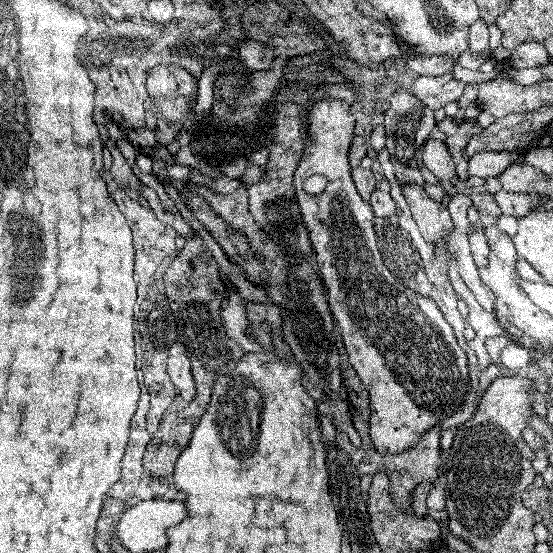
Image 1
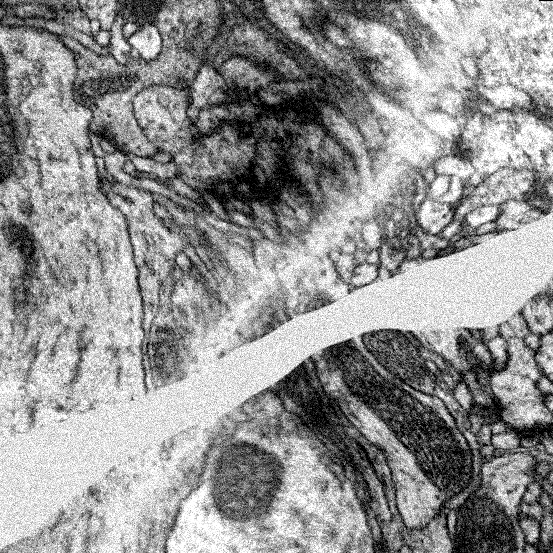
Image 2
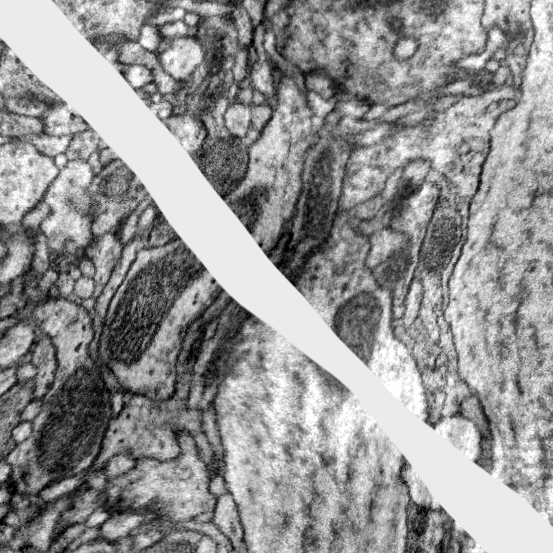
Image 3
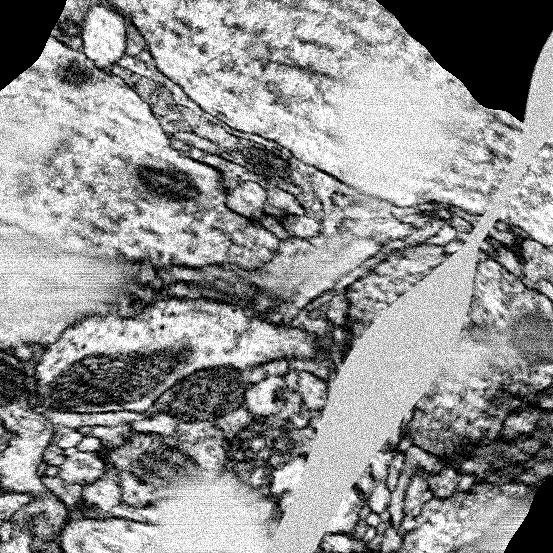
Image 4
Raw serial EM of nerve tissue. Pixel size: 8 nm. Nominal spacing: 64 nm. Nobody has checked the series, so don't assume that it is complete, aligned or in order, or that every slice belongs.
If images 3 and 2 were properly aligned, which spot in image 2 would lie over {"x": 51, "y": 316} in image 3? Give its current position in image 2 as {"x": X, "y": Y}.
{"x": 538, "y": 463}

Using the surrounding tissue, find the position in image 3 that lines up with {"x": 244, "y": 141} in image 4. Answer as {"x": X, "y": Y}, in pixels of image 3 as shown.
{"x": 443, "y": 266}

